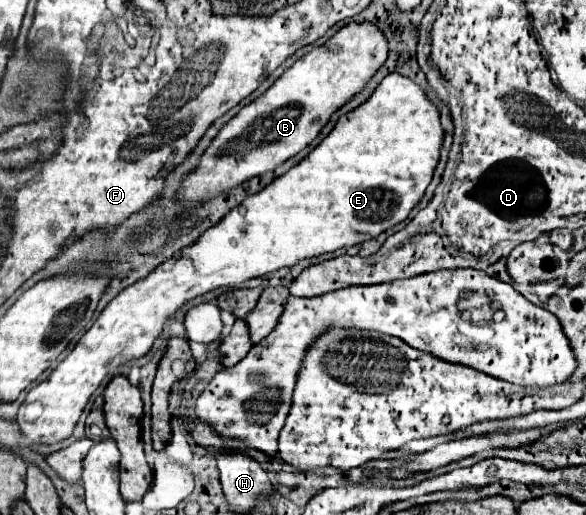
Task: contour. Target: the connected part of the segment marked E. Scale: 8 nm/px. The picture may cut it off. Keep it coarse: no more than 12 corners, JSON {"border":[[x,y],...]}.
{"border":[[386,75],[296,167],[118,293],[16,417],[68,439],[186,301],[406,221],[444,127]]}

